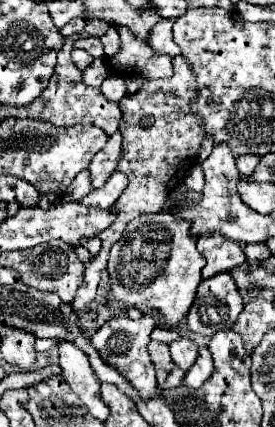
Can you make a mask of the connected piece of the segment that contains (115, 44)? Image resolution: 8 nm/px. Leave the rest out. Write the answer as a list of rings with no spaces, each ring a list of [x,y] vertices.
[[[110,27],[110,29],[100,37],[100,41],[102,41],[102,45],[104,45],[104,53],[106,53],[106,57],[116,55],[116,51],[118,51],[118,47],[120,47],[120,39],[118,39],[118,31],[116,31],[116,27]]]

